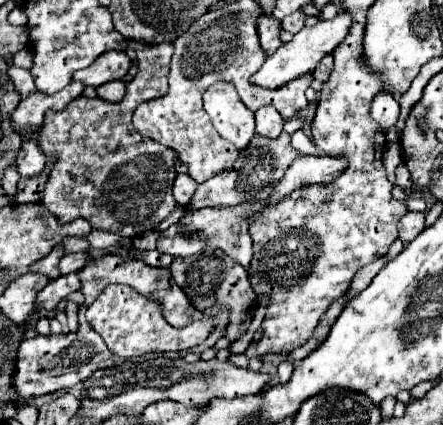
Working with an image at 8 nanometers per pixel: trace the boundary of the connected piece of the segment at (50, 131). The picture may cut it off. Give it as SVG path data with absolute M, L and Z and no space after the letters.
M130 40L128 46L136 50L138 74L126 84L126 94L120 102L106 102L102 98L86 98L78 96L64 110L46 112L42 132L38 136L38 146L44 154L54 154L56 164L50 170L44 198L46 208L58 216L58 222L70 222L74 218L86 218L92 228L108 230L120 236L134 238L146 230L160 226L160 222L176 208L176 200L172 196L172 182L176 176L174 164L178 162L178 154L156 140L144 138L132 126L132 112L140 102L160 98L168 92L168 70L170 58L174 52L172 44L142 44Z

